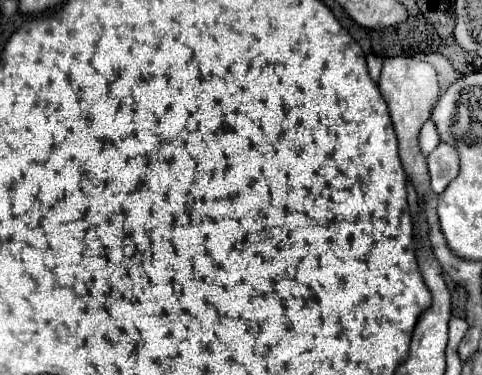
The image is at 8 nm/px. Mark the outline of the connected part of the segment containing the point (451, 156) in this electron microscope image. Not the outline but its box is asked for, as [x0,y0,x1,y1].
[429,142,459,196]

